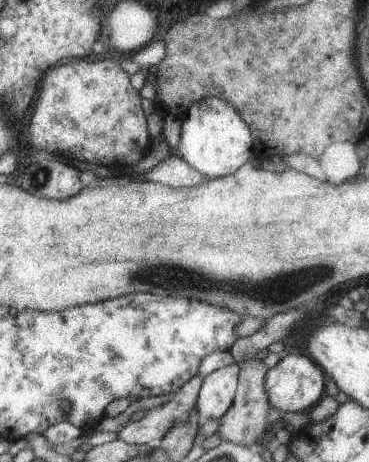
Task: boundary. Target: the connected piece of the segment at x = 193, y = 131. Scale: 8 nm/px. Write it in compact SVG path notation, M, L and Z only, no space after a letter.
M212 96L190 107L182 122L176 155L213 180L238 171L254 155L252 137L250 127L240 113L228 101Z

